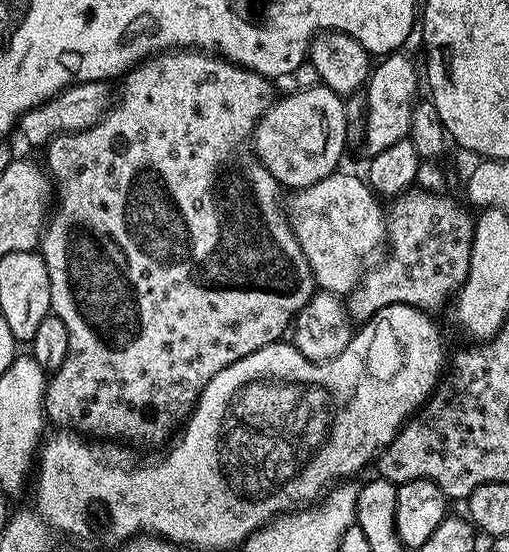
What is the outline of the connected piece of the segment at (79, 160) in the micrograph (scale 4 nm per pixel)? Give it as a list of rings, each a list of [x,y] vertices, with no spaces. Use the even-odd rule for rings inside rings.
[[[174,48],[155,54],[128,71],[124,75],[123,81],[125,83],[121,86],[121,94],[119,90],[113,105],[109,107],[108,114],[102,116],[91,128],[80,130],[74,134],[60,134],[50,138],[43,150],[46,162],[44,162],[44,165],[47,167],[47,173],[55,187],[55,205],[48,215],[47,225],[41,231],[39,253],[41,259],[47,264],[47,276],[51,280],[52,313],[59,320],[63,320],[69,337],[67,356],[63,360],[63,364],[48,375],[45,384],[45,417],[52,425],[54,422],[54,427],[76,432],[93,440],[120,440],[122,443],[137,441],[161,442],[164,438],[171,437],[170,439],[172,439],[174,437],[175,431],[189,417],[194,402],[203,392],[203,388],[207,388],[207,384],[213,376],[223,372],[223,368],[235,364],[235,360],[243,360],[243,356],[247,356],[251,352],[259,352],[259,348],[267,348],[267,344],[282,341],[286,337],[287,331],[292,327],[293,319],[296,318],[297,313],[312,300],[315,293],[315,283],[311,268],[307,264],[307,256],[303,256],[303,248],[299,248],[299,240],[291,228],[289,215],[283,209],[283,194],[281,198],[283,187],[281,183],[275,180],[275,176],[271,176],[271,172],[267,172],[267,168],[257,159],[257,154],[253,151],[251,141],[253,129],[257,126],[257,119],[262,118],[275,101],[275,93],[273,94],[274,83],[270,79],[264,78],[262,74],[256,74],[254,70],[237,66],[216,53],[196,48]]]

